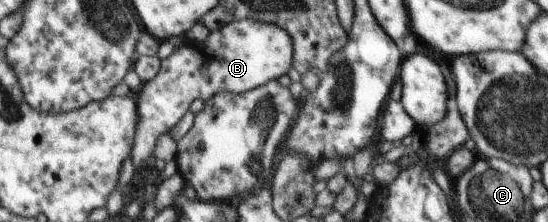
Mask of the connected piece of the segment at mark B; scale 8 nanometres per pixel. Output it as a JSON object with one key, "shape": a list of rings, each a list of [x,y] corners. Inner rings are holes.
{"shape":[[[252,18],[248,19],[241,19],[238,21],[232,21],[232,23],[228,23],[228,25],[221,25],[218,28],[218,31],[211,31],[210,35],[208,35],[208,39],[206,41],[196,42],[191,41],[187,42],[187,44],[182,45],[182,47],[178,47],[175,51],[165,60],[162,60],[160,63],[160,71],[158,71],[158,75],[151,79],[150,81],[145,82],[143,87],[137,91],[138,99],[136,99],[136,107],[140,107],[140,123],[136,126],[136,133],[135,133],[135,142],[132,146],[132,163],[134,165],[134,175],[132,176],[132,181],[128,183],[124,190],[124,201],[127,202],[129,197],[132,197],[134,192],[136,191],[135,184],[133,184],[133,179],[140,177],[140,173],[142,170],[142,165],[144,161],[146,161],[149,157],[151,157],[154,153],[154,148],[156,142],[158,141],[158,137],[160,135],[164,135],[164,133],[168,133],[174,125],[176,125],[180,119],[184,116],[184,113],[190,109],[190,105],[192,105],[192,101],[196,101],[196,99],[202,99],[202,101],[206,102],[208,99],[212,98],[212,95],[216,95],[216,93],[220,93],[220,91],[230,91],[232,93],[244,93],[246,91],[253,90],[258,86],[263,86],[265,83],[268,83],[272,80],[277,80],[282,75],[286,75],[288,70],[292,67],[294,59],[294,45],[292,43],[292,39],[290,39],[290,35],[286,33],[286,29],[282,29],[282,27],[278,27],[276,23],[269,23],[269,22],[259,22],[254,21]]]}

